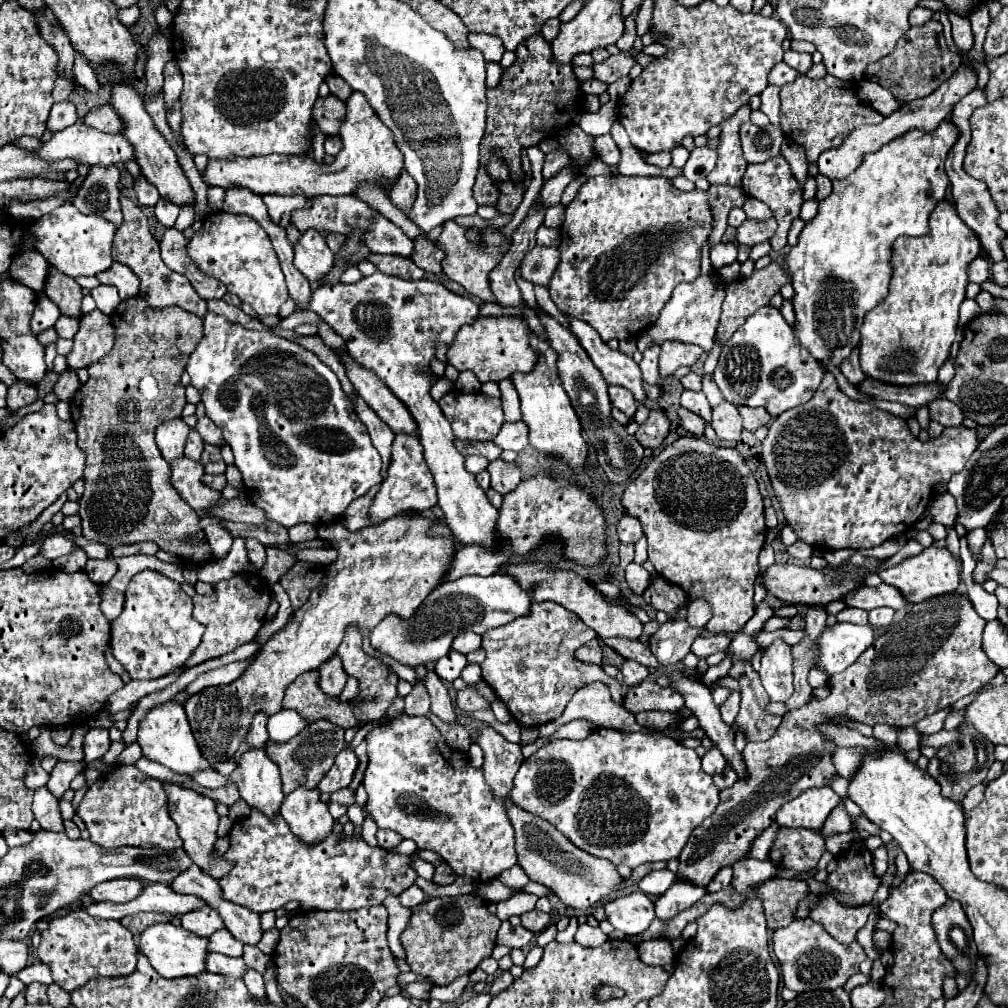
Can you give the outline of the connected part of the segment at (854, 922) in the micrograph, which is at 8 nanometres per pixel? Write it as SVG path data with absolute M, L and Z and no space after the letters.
M822 895L820 905L812 909L810 919L822 923L836 941L850 945L856 939L856 933L866 925L872 911L876 911L876 905L868 903L860 909L844 909L832 895Z

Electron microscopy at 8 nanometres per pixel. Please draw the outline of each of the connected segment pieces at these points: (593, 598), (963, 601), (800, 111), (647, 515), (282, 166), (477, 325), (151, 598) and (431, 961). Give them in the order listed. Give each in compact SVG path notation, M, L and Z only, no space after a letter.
M542 563L508 565L500 571L516 577L520 581L520 585L524 585L524 589L530 589L534 585L534 601L554 601L554 603L560 603L562 607L566 607L568 611L576 613L588 627L592 627L600 635L600 639L606 639L606 637L638 639L642 635L642 623L634 613L630 613L628 609L618 607L614 603L608 603L602 597L602 593L598 593L584 577L576 575L574 571L552 569L552 567L544 567Z
M948 593L948 595L940 595L940 597L932 597L930 601L922 601L922 605L912 605L912 609L910 609L910 613L902 619L902 621L898 621L898 623L894 623L884 635L880 635L844 673L836 673L836 675L832 675L830 679L828 679L828 687L830 687L830 695L826 697L826 699L822 699L822 701L818 701L818 699L810 699L808 701L808 705L802 705L800 709L792 709L792 711L788 711L784 717L782 717L782 723L780 723L780 727L778 727L778 731L776 731L776 735L772 737L772 739L768 739L768 741L764 741L764 743L748 743L746 747L744 747L744 751L742 751L742 755L744 755L744 759L746 759L746 765L748 765L748 777L746 779L740 779L740 781L736 781L730 789L724 789L724 791L720 791L720 805L716 807L716 813L712 815L712 817L708 817L708 821L704 821L704 825L700 825L700 829L694 829L694 833L692 833L692 837L690 837L690 841L686 843L686 847L684 847L684 851L682 851L682 855L678 857L678 863L680 863L680 867L678 867L678 873L676 873L676 879L678 881L688 881L688 883L692 883L692 885L698 885L698 887L706 887L708 885L708 881L712 881L712 877L716 875L716 871L720 869L720 867L724 867L724 865L734 865L736 861L740 861L744 855L746 855L746 851L750 849L750 845L752 845L752 841L766 829L766 827L770 827L772 823L774 823L774 815L776 815L776 811L780 809L780 805L784 805L786 801L790 801L790 799L796 799L800 793L804 793L806 789L812 789L812 787L828 787L830 785L830 781L838 775L838 771L836 771L836 767L834 767L834 763L832 763L832 753L838 749L838 745L832 741L832 739L826 739L820 731L818 731L818 725L822 725L822 723L834 723L836 721L836 717L844 717L844 719L850 719L850 721L858 721L858 723L866 723L866 725L878 725L878 723L886 723L886 725L890 725L890 727L910 727L910 725L914 725L914 723L918 723L922 717L926 717L926 715L932 715L932 713L936 713L936 711L940 711L940 709L944 709L944 707L950 707L952 703L956 703L958 699L962 699L962 697L966 697L966 695L970 695L972 691L978 691L980 687L984 687L986 683L990 683L994 677L996 677L996 673L1000 671L988 657L986 657L986 653L982 651L982 631L984 631L984 625L986 625L986 621L976 613L976 611L972 611L972 603L968 601L968 597L966 595L958 595L958 593Z
M800 75L794 85L782 87L780 99L780 127L788 139L804 147L808 163L816 163L820 153L840 145L844 137L852 133L852 129L866 123L880 123L884 119L880 113L876 113L876 109L864 105L858 99L854 83L842 81L832 75L826 75L822 79L810 79L806 75Z
M680 437L668 445L652 463L632 481L622 505L628 515L642 523L648 539L648 559L660 577L688 589L690 599L706 599L712 605L714 617L708 621L710 633L738 633L754 613L754 581L760 571L758 555L766 541L766 521L762 495L756 477L736 449L718 447L698 437Z
M352 93L350 99L346 101L348 113L344 119L344 127L340 129L342 137L342 151L336 155L336 161L332 165L316 165L316 161L310 155L258 155L258 157L236 157L236 159L210 159L208 167L202 173L202 181L210 187L222 187L222 189L232 189L232 187L242 187L250 189L258 195L304 195L304 197L314 197L314 195L354 195L360 183L376 183L382 185L384 181L394 183L400 177L400 171L404 167L404 157L398 151L392 131L388 131L376 113L372 113L372 107L368 105L366 97L362 93Z
M486 317L464 325L446 351L448 365L458 371L472 371L480 383L502 381L516 371L530 371L536 363L536 353L530 347L530 327L520 317Z
M140 571L136 573L124 593L124 609L112 627L112 655L126 667L132 679L158 679L170 671L184 665L192 651L200 645L204 625L192 617L192 599L182 591L182 587L156 573Z
M476 895L426 899L412 909L410 923L400 935L406 963L416 975L428 977L434 985L448 985L456 977L472 973L482 959L490 957L500 923L502 921L490 913L486 903Z

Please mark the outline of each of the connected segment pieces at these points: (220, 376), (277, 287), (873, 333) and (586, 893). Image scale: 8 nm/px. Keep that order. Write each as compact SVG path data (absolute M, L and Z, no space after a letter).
M210 311L204 315L202 321L204 321L204 337L196 345L196 349L192 351L192 357L186 363L186 371L188 371L190 379L192 379L192 385L202 395L202 403L206 407L206 415L222 429L226 443L232 447L232 453L234 453L234 459L236 459L236 467L242 473L242 481L244 481L244 487L246 487L246 497L256 507L260 507L270 521L276 521L276 523L284 525L286 529L290 529L290 527L294 527L298 523L312 523L312 525L336 523L340 519L340 515L346 511L346 507L354 499L362 497L370 487L374 487L374 485L378 485L378 483L383 481L381 475L382 459L378 455L378 451L374 449L370 437L368 437L368 429L364 429L364 423L356 415L352 401L342 391L342 385L340 385L336 373L330 367L326 367L314 353L306 351L304 347L300 347L300 345L296 345L296 343L292 343L292 341L288 341L288 339L284 339L284 337L280 337L276 333L250 331L250 329L244 329L242 325L238 325L238 323L228 321L224 315L216 315L216 313L210 313Z
M224 211L210 213L194 233L188 255L204 269L220 279L230 293L248 303L258 315L278 315L280 305L288 299L286 281L276 251L272 249L264 229L252 217L232 215Z
M942 201L940 205L936 205L936 209L930 215L930 233L926 237L898 237L896 245L892 247L892 265L894 265L894 273L892 273L892 281L890 281L890 291L886 295L886 299L882 303L878 303L872 311L866 313L864 317L864 325L860 329L862 333L862 341L860 341L860 365L862 371L882 383L888 385L916 385L916 383L934 383L938 377L938 369L944 365L944 361L950 357L950 345L956 337L956 327L958 327L958 307L960 303L966 299L966 285L968 285L968 277L966 277L966 267L970 265L970 261L980 253L980 241L976 241L976 233L972 233L972 229L968 229L964 225L964 221L960 221L954 205L950 205L948 201Z
M506 801L506 811L516 831L518 865L528 873L532 881L550 887L564 905L586 911L622 887L624 877L608 859L588 855L586 851L578 849L568 837L564 837L552 823L518 809L510 801Z

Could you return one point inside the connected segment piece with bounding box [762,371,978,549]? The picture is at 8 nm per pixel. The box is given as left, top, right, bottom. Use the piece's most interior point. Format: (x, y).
(847, 474)

